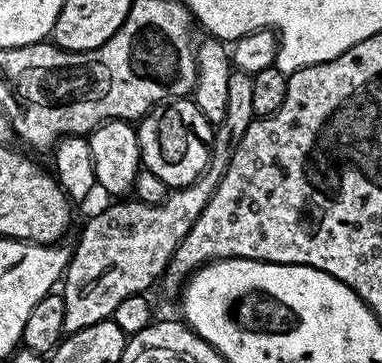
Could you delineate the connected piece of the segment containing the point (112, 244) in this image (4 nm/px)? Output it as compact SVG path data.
M232 71L225 118L213 132L211 160L192 184L168 191L162 204L146 204L134 198L111 202L115 204L101 209L96 216L84 222L79 241L71 248L71 260L61 282L61 295L65 302L62 326L66 335L110 319L123 300L146 293L147 288L154 282L156 285L166 272L167 263L173 258L177 246L181 246L185 234L193 230L193 222L201 218L201 210L209 206L209 198L213 198L241 138L245 138L245 130L249 130L251 123L257 119L253 110L251 77L247 72Z

